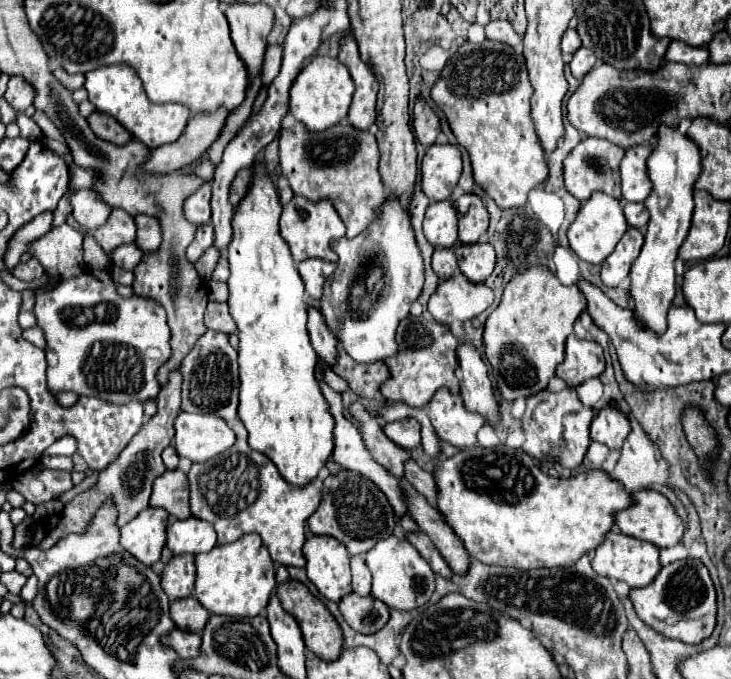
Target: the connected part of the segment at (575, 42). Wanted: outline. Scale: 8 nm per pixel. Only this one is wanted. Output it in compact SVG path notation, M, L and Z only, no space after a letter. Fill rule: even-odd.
M567 29L563 39L561 39L561 49L563 49L563 55L573 55L573 51L577 51L581 47L581 39L577 35L575 29Z

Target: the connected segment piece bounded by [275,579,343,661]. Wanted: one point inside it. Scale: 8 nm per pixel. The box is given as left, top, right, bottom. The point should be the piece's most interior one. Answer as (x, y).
(322, 635)

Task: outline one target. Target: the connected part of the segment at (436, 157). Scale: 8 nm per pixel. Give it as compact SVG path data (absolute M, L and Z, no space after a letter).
M435 143L427 149L421 163L421 187L433 201L451 197L461 175L461 151L449 143Z

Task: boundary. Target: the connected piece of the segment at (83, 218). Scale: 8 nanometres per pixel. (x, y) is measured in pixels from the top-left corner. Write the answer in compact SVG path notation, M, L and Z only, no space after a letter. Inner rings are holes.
M77 191L71 197L71 205L73 219L89 233L103 227L111 213L111 205L107 205L97 191Z

